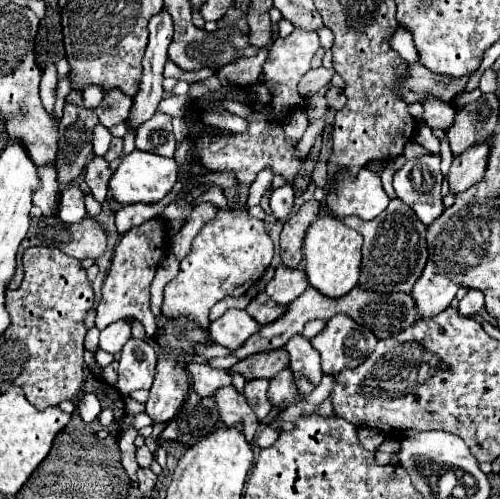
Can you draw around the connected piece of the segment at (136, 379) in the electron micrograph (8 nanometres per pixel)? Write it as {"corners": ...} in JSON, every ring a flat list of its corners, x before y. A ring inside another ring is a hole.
{"corners":[[131,338,121,350,117,390,121,394,131,394,139,388,149,390,155,376,155,364,157,354,153,352,153,348,147,342]]}

